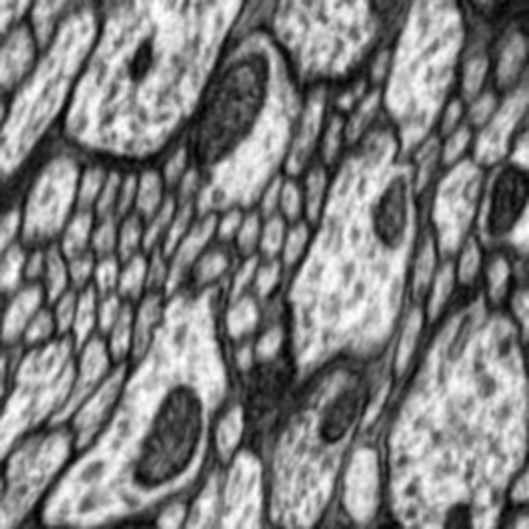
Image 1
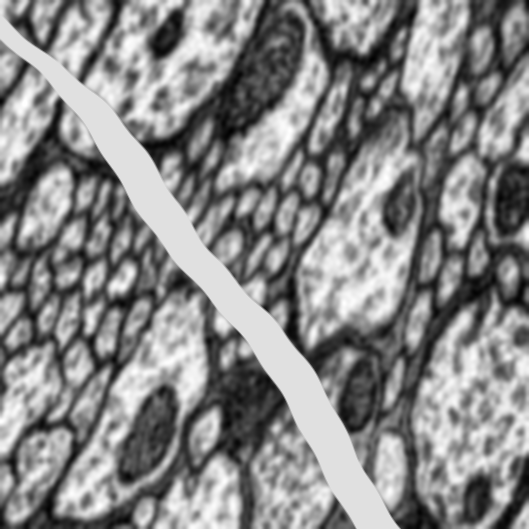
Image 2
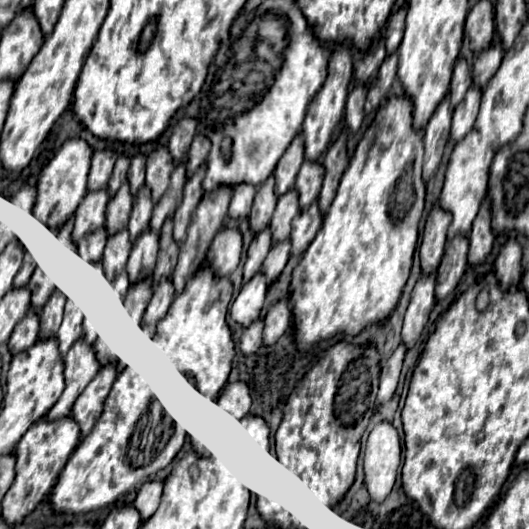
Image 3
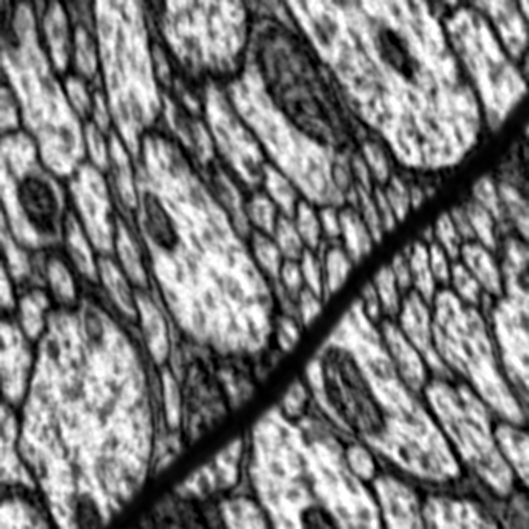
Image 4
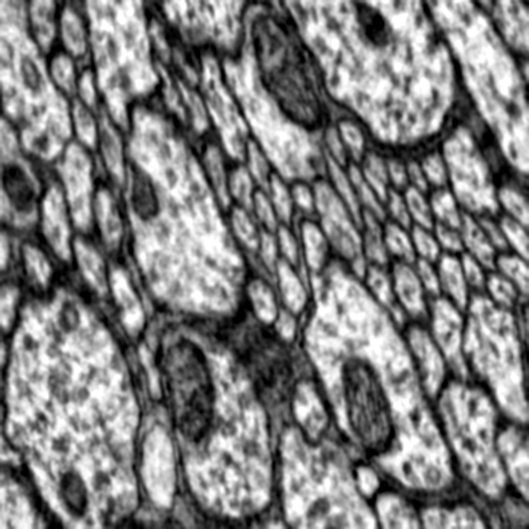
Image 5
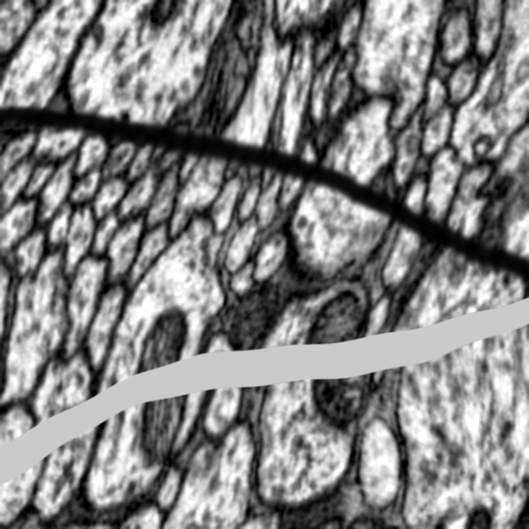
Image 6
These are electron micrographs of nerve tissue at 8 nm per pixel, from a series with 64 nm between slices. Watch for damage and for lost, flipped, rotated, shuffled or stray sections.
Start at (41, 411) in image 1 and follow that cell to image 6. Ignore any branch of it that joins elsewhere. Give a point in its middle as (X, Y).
(41, 318)

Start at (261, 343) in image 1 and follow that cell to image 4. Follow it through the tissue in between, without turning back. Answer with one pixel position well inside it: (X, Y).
(286, 337)

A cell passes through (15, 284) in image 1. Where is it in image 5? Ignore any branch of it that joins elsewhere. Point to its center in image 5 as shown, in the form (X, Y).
(518, 240)

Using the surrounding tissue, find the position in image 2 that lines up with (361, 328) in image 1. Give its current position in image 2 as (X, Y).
(365, 313)

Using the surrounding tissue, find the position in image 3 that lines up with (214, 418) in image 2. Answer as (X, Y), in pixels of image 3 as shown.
(242, 396)

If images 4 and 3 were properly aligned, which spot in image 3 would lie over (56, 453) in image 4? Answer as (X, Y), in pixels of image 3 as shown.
(499, 421)

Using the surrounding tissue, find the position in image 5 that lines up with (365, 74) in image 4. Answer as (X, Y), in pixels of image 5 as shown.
(343, 61)

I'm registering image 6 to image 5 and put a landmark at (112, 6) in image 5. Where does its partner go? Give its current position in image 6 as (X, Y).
(407, 11)

